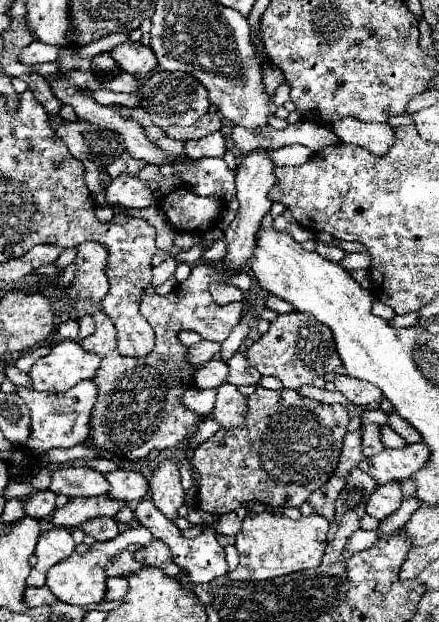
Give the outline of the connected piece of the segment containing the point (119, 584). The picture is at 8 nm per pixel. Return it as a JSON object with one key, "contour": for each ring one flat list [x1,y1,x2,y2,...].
{"contour":[[108,578,108,584,106,584,106,590,108,590,108,598,104,602,114,602,114,600,122,600,124,594,128,592,128,584,124,578]]}

